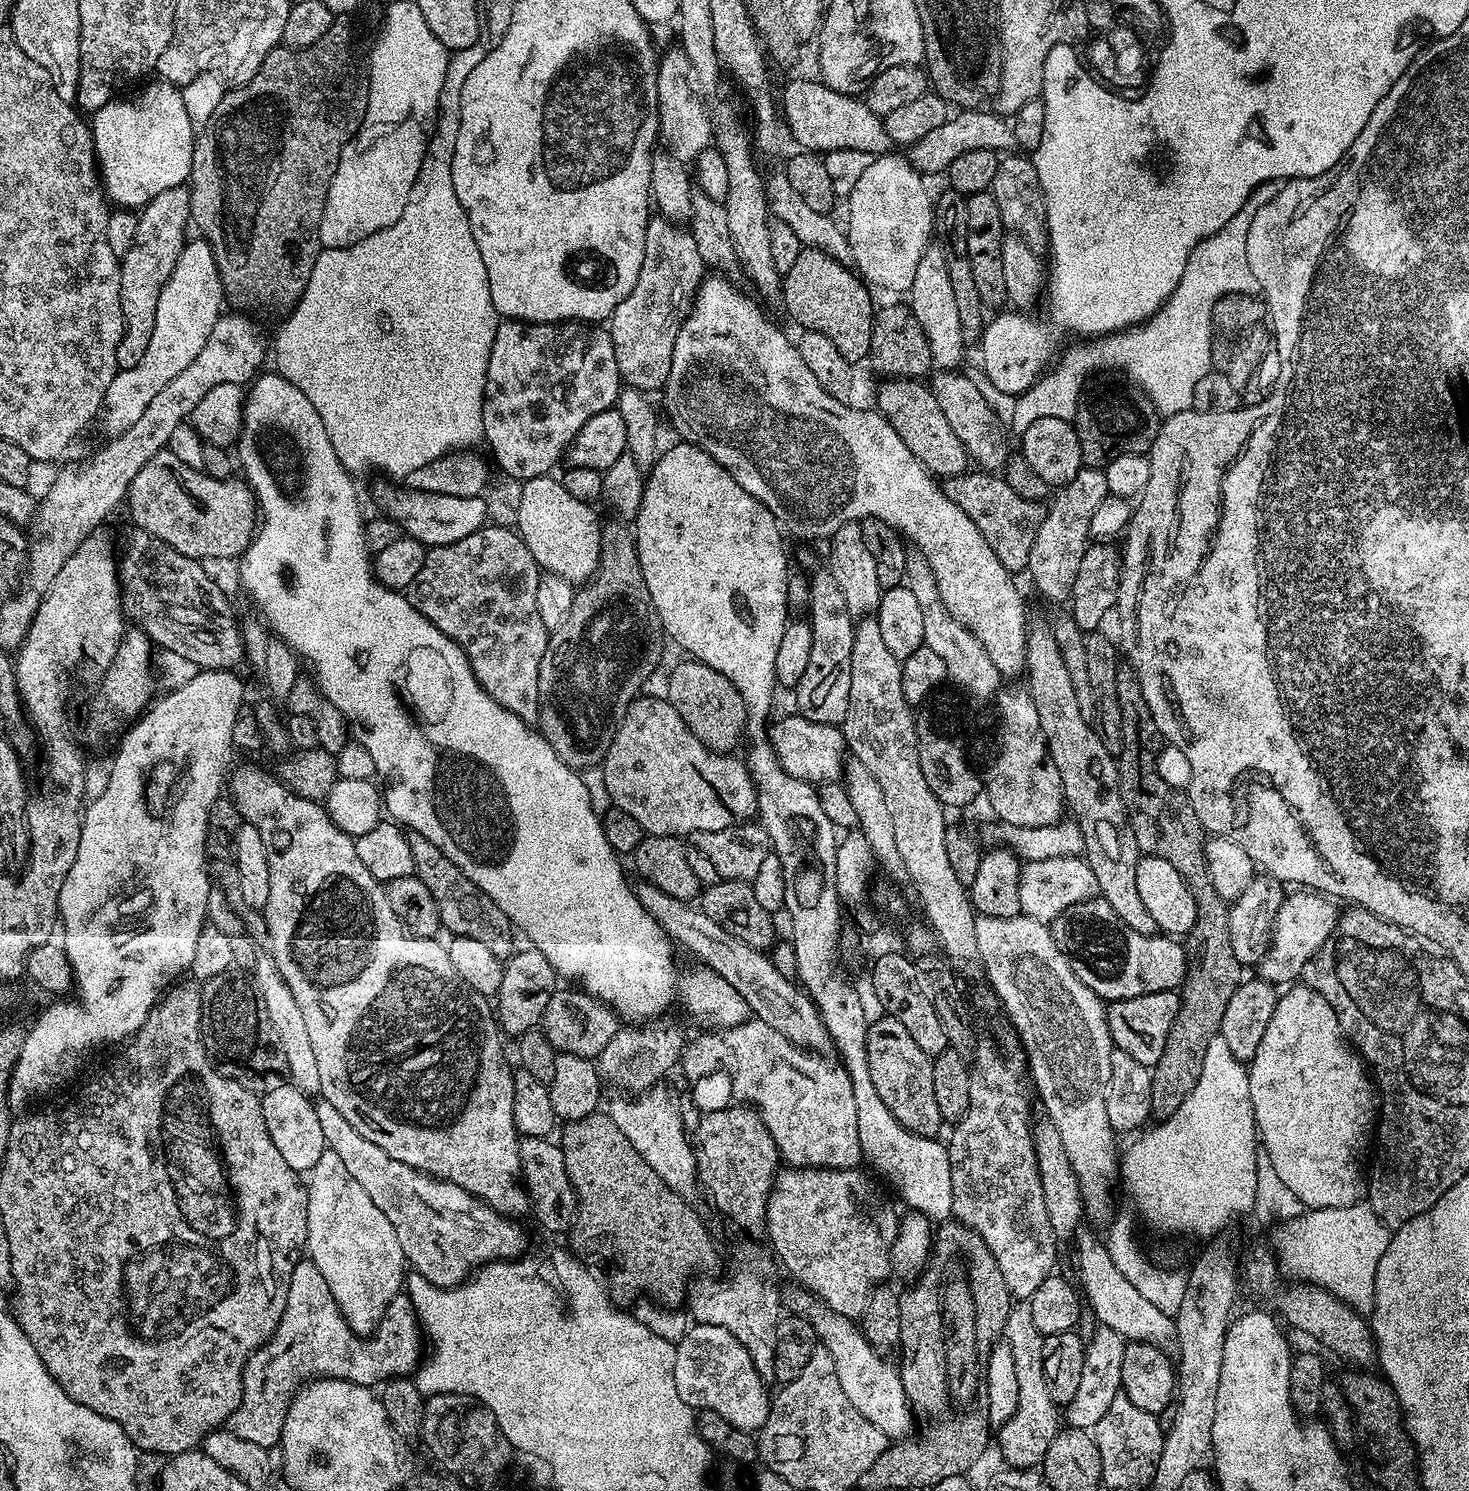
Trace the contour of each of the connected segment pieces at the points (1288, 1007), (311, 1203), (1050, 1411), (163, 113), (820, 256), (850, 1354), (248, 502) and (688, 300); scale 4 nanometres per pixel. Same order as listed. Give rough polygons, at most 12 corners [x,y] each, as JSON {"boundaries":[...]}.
{"boundaries":[[[1276,1001],[1258,1140],[1305,1209],[1362,1196],[1378,1088],[1330,1002]],[[331,1150],[307,1259],[368,1338],[406,1284],[402,1242]],[[1027,1302],[1009,1307],[1018,1406],[998,1430],[1007,1467],[1032,1470],[1061,1431],[1045,1337]],[[159,78],[90,120],[102,187],[139,210],[192,175],[194,129]],[[801,247],[782,305],[849,362],[872,351],[869,285]],[[793,1287],[787,1307],[830,1350],[854,1410],[889,1441],[911,1437],[899,1367],[849,1317]],[[169,450],[126,495],[139,531],[195,560],[239,558],[258,531],[243,479]],[[653,215],[634,290],[610,317],[621,381],[668,383],[706,265]]]}

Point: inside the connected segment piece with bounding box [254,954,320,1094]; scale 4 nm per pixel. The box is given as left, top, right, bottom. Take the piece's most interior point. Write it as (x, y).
(289, 1028)

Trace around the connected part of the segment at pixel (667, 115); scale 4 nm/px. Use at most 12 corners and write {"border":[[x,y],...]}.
{"border":[[690,58],[658,60],[659,139],[688,166],[713,143]]}

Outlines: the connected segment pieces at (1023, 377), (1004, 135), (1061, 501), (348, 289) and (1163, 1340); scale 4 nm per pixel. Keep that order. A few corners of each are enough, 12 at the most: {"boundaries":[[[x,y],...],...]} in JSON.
{"boundaries":[[[1020,310],[987,321],[984,372],[1008,398],[1039,380],[1048,336]],[[963,109],[909,145],[924,176],[945,173],[968,150],[1016,148],[1011,123]],[[1085,466],[1047,507],[1026,569],[1067,601],[1090,522],[1110,493]],[[448,57],[402,218],[325,248],[276,364],[345,468],[484,435],[501,317]],[[1077,1231],[1076,1272],[1099,1323],[1166,1353],[1175,1319],[1142,1298],[1094,1233]]]}

